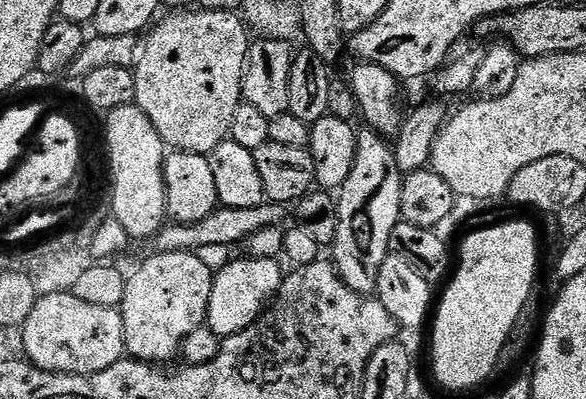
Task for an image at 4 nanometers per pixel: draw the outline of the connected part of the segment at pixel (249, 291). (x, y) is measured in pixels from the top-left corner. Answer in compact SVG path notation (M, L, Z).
M243 256L240 262L231 262L223 271L214 275L211 284L211 300L207 309L205 325L216 339L222 340L240 334L250 328L264 313L268 304L278 295L283 285L285 270L274 258L252 258Z

